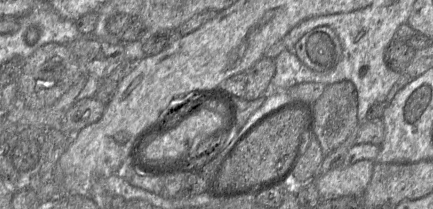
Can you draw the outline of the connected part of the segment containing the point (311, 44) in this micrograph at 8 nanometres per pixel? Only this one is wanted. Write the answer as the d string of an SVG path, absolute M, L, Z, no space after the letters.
M317 27L295 44L294 52L307 67L318 72L334 69L343 56L339 37L329 27Z

